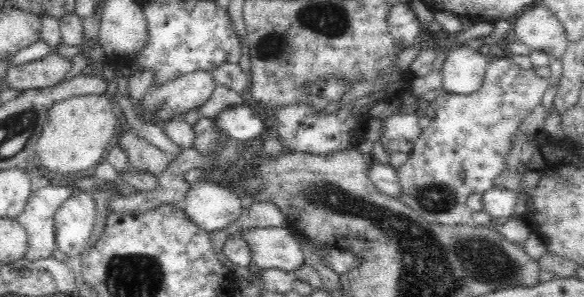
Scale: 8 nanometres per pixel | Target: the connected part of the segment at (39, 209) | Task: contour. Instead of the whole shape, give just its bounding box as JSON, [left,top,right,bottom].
[17,185,78,261]

